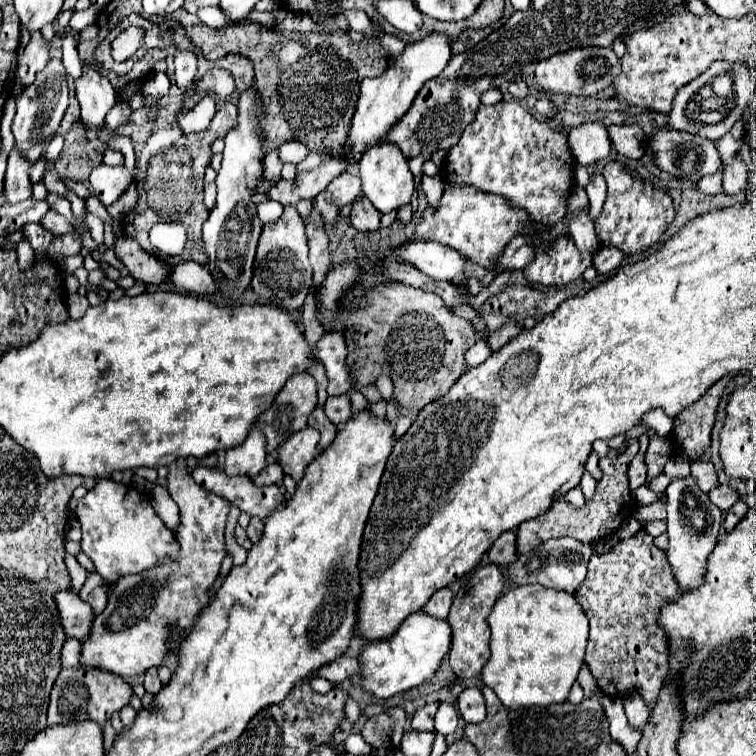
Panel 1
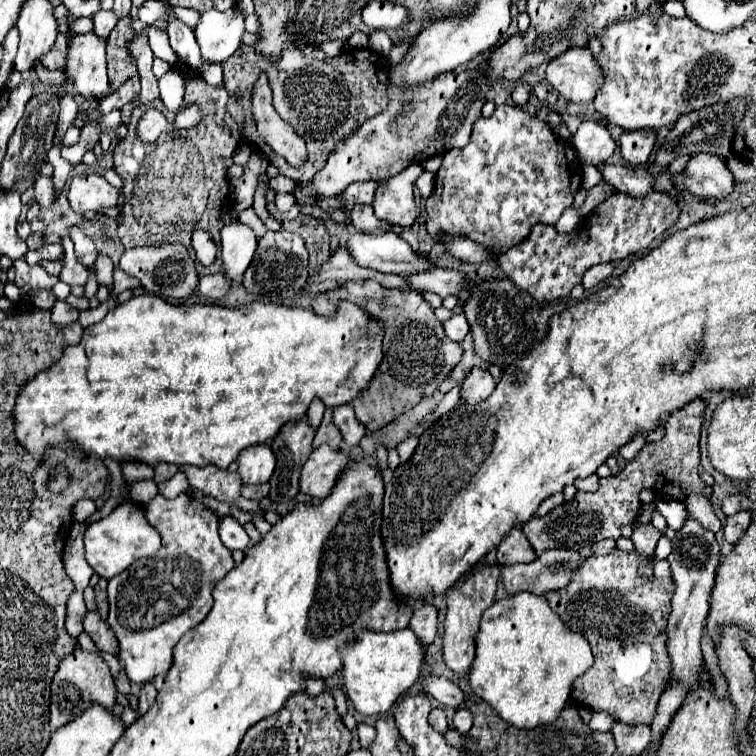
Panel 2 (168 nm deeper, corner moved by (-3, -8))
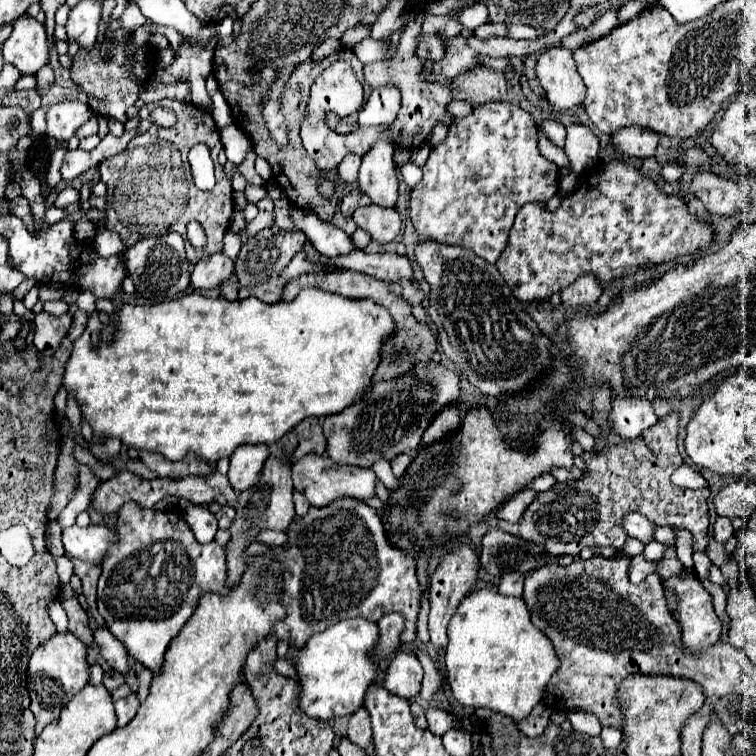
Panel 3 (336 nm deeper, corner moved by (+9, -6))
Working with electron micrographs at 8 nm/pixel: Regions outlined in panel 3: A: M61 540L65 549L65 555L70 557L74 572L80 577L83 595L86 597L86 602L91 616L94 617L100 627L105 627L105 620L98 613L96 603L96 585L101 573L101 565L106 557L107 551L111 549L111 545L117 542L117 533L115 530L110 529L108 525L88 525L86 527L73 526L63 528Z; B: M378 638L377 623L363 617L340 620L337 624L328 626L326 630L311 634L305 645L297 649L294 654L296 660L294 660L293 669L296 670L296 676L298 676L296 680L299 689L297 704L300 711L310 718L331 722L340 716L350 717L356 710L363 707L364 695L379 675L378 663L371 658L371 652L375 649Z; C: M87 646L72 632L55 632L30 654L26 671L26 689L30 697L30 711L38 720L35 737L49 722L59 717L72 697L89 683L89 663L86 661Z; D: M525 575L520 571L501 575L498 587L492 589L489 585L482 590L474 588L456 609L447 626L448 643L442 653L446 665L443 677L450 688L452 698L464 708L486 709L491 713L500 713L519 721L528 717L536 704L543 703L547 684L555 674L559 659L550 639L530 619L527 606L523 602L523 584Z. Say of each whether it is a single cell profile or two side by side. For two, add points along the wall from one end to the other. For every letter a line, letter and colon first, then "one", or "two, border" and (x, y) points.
A: two, border (70, 557), (92, 561), (100, 565)
B: one
C: one
D: two, border (495, 590), (503, 595), (521, 597)

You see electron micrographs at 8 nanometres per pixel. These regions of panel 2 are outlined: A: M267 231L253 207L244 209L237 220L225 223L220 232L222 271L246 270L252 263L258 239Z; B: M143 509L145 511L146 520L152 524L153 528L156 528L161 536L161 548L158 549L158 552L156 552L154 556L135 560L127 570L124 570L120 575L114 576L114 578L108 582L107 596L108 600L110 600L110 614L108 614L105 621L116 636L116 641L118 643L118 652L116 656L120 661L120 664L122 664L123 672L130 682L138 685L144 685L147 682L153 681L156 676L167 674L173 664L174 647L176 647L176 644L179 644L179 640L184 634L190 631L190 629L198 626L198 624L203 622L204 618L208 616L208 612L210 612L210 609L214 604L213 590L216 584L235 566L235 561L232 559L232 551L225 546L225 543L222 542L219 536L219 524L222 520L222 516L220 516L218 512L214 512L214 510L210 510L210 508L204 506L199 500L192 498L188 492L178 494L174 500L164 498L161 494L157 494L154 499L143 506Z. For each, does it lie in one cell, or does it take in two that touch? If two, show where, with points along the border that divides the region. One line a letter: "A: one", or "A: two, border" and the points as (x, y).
A: two, border (237, 220), (239, 219), (248, 225), (258, 238)
B: one

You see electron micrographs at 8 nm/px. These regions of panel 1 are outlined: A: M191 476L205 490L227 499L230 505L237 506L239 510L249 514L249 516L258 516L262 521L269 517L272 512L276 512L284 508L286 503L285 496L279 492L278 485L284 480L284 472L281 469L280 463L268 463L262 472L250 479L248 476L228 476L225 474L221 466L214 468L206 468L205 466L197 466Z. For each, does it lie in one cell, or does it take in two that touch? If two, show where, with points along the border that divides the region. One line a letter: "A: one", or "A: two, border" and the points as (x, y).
A: two, border (249, 479), (259, 486), (267, 484), (277, 485)

